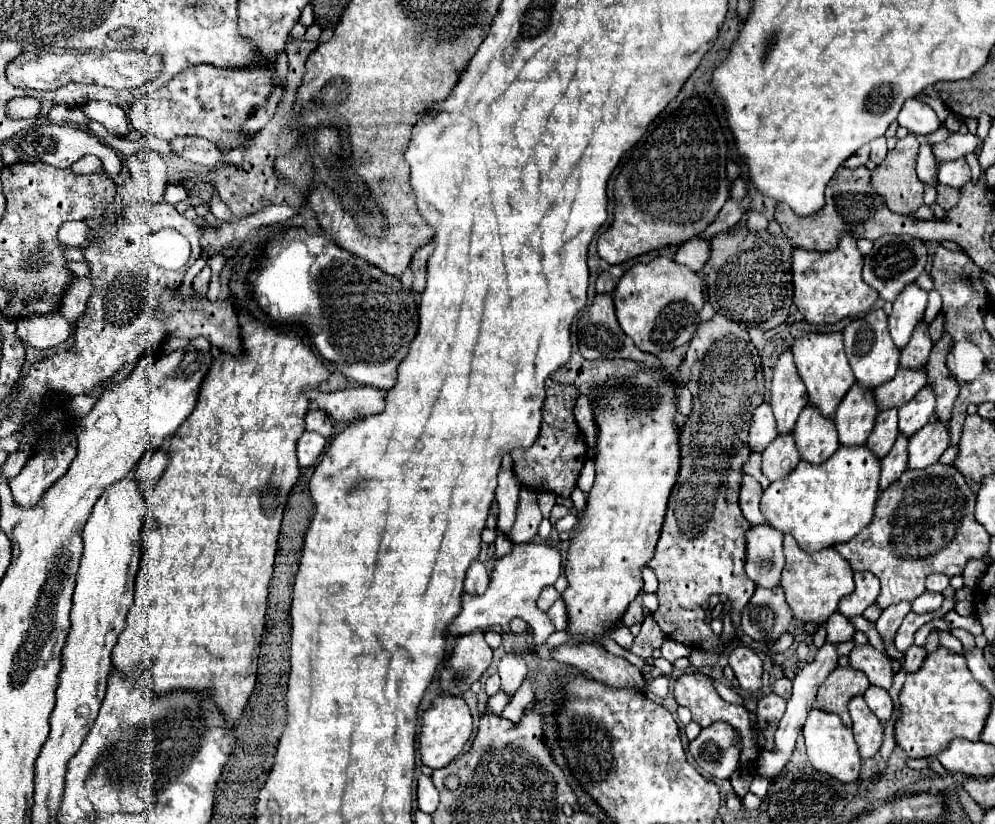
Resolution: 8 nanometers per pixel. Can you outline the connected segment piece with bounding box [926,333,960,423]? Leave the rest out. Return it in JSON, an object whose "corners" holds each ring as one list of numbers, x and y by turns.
{"corners":[[944,333,940,341,934,345,930,359,928,359,928,385,936,391,936,415,940,421,948,421,952,415,952,407,960,393,960,383,946,367,946,357,952,349,952,337]]}

